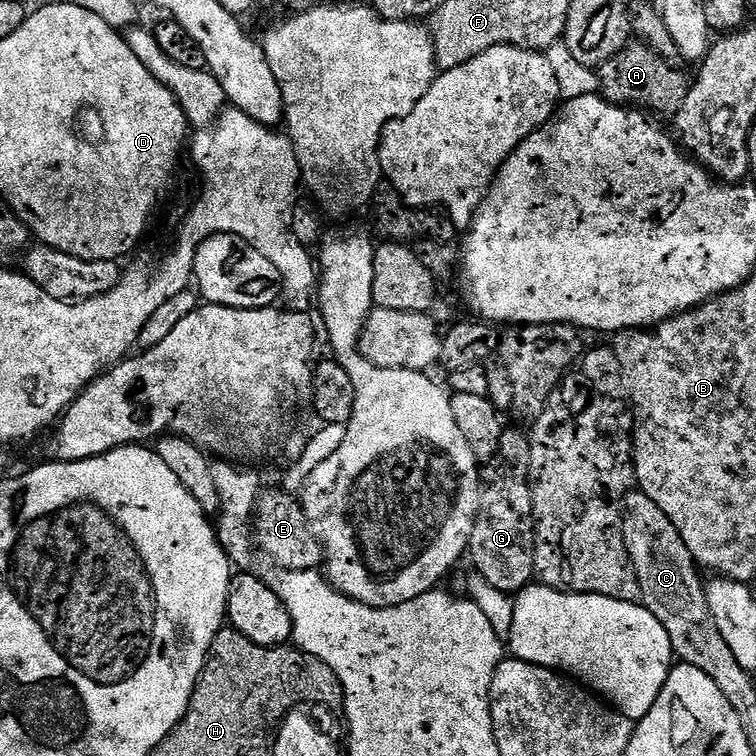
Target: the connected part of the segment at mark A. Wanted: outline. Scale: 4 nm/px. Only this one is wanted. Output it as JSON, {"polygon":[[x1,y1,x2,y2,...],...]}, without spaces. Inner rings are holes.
{"polygon":[[630,42,621,52,614,54,598,69,600,78,599,95,611,104,621,106,635,105,637,109,647,110,657,117,675,117,682,106,690,87,689,77,684,77,676,69,673,61,665,60,644,42]]}

